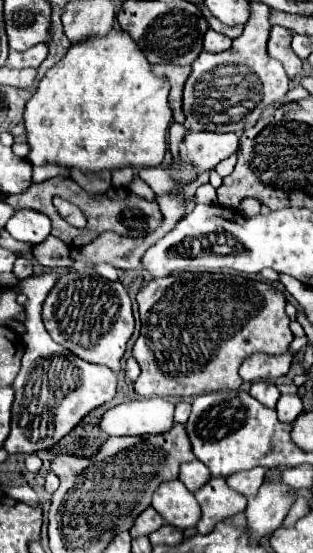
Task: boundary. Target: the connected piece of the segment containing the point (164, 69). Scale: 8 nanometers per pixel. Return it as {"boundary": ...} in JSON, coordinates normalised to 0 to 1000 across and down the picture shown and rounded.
{"boundary":[[[502,116],[489,119],[489,130],[534,141],[546,152],[546,199],[553,199],[553,221],[591,221],[591,206],[578,199],[578,163],[591,156],[591,141],[604,141],[610,119],[553,119],[553,116]]]}

